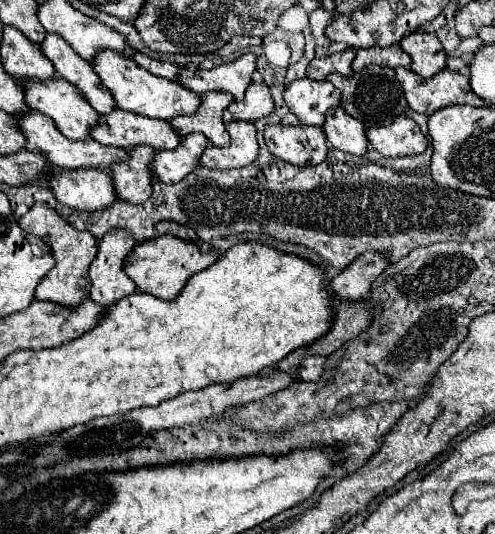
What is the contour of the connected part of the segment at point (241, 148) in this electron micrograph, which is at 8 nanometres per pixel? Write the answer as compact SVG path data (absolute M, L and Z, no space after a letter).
M230 122L226 124L230 134L228 148L208 146L200 156L200 166L206 168L242 168L258 156L256 128L252 122Z

